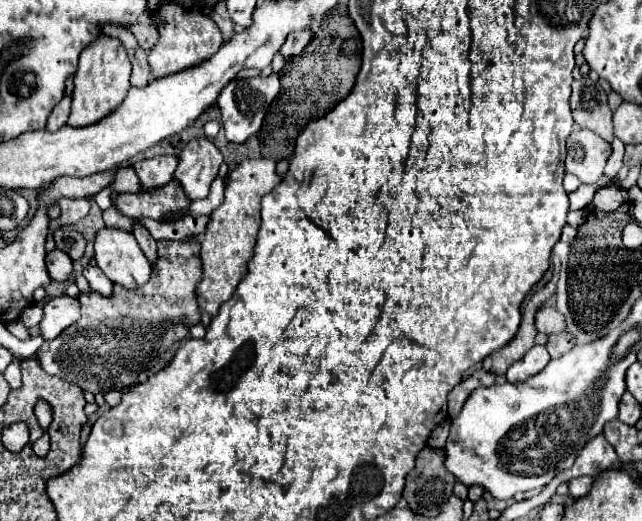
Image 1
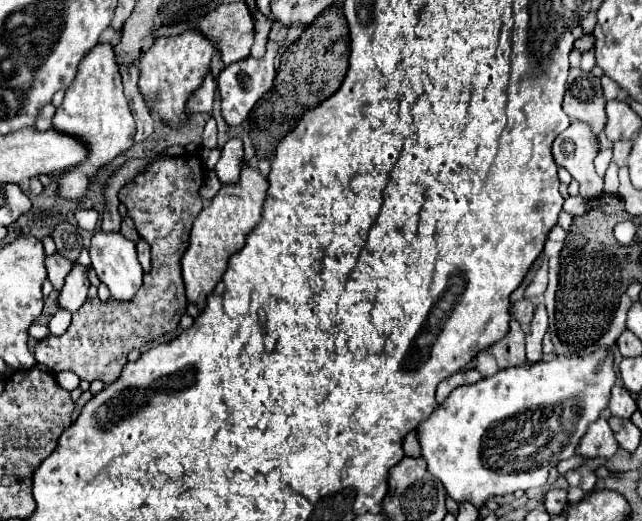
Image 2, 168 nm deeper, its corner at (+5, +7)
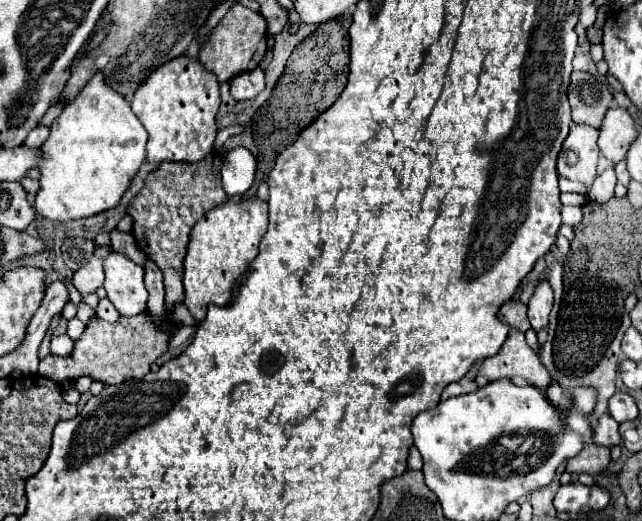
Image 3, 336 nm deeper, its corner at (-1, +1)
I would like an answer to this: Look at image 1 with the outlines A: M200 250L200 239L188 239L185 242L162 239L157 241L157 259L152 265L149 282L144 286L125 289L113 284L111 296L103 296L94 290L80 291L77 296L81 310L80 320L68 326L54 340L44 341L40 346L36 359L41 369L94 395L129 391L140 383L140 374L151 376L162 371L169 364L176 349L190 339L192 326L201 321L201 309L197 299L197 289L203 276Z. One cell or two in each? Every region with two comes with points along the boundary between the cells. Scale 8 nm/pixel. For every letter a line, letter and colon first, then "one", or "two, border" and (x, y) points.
A: one

